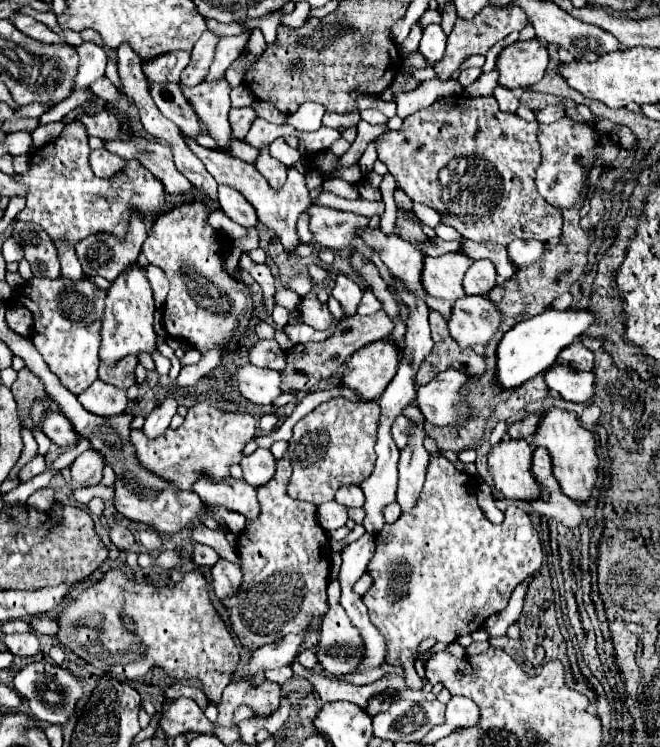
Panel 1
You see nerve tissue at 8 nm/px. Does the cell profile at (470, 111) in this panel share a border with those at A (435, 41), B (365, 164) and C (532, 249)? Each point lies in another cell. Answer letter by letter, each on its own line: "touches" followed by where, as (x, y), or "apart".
A: apart
B: touches (376, 149)
C: touches (526, 239)

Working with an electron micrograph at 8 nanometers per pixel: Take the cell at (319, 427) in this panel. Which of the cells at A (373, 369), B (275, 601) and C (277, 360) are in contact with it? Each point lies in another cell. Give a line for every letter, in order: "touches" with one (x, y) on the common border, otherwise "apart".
A: touches (370, 400)
B: touches (288, 486)
C: apart

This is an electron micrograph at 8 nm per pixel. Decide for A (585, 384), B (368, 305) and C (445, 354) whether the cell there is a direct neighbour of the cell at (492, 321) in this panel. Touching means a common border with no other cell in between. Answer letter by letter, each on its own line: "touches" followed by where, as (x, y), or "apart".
A: apart
B: apart
C: touches (458, 343)

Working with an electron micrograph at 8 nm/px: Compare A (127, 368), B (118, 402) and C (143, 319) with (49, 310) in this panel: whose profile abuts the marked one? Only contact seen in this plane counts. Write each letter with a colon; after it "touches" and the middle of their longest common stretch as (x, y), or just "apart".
A: touches (98, 370)
B: touches (87, 387)
C: touches (100, 328)

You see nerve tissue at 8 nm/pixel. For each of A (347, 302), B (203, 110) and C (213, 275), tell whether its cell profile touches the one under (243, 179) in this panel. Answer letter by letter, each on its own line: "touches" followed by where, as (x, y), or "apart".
A: apart
B: touches (223, 151)
C: apart

